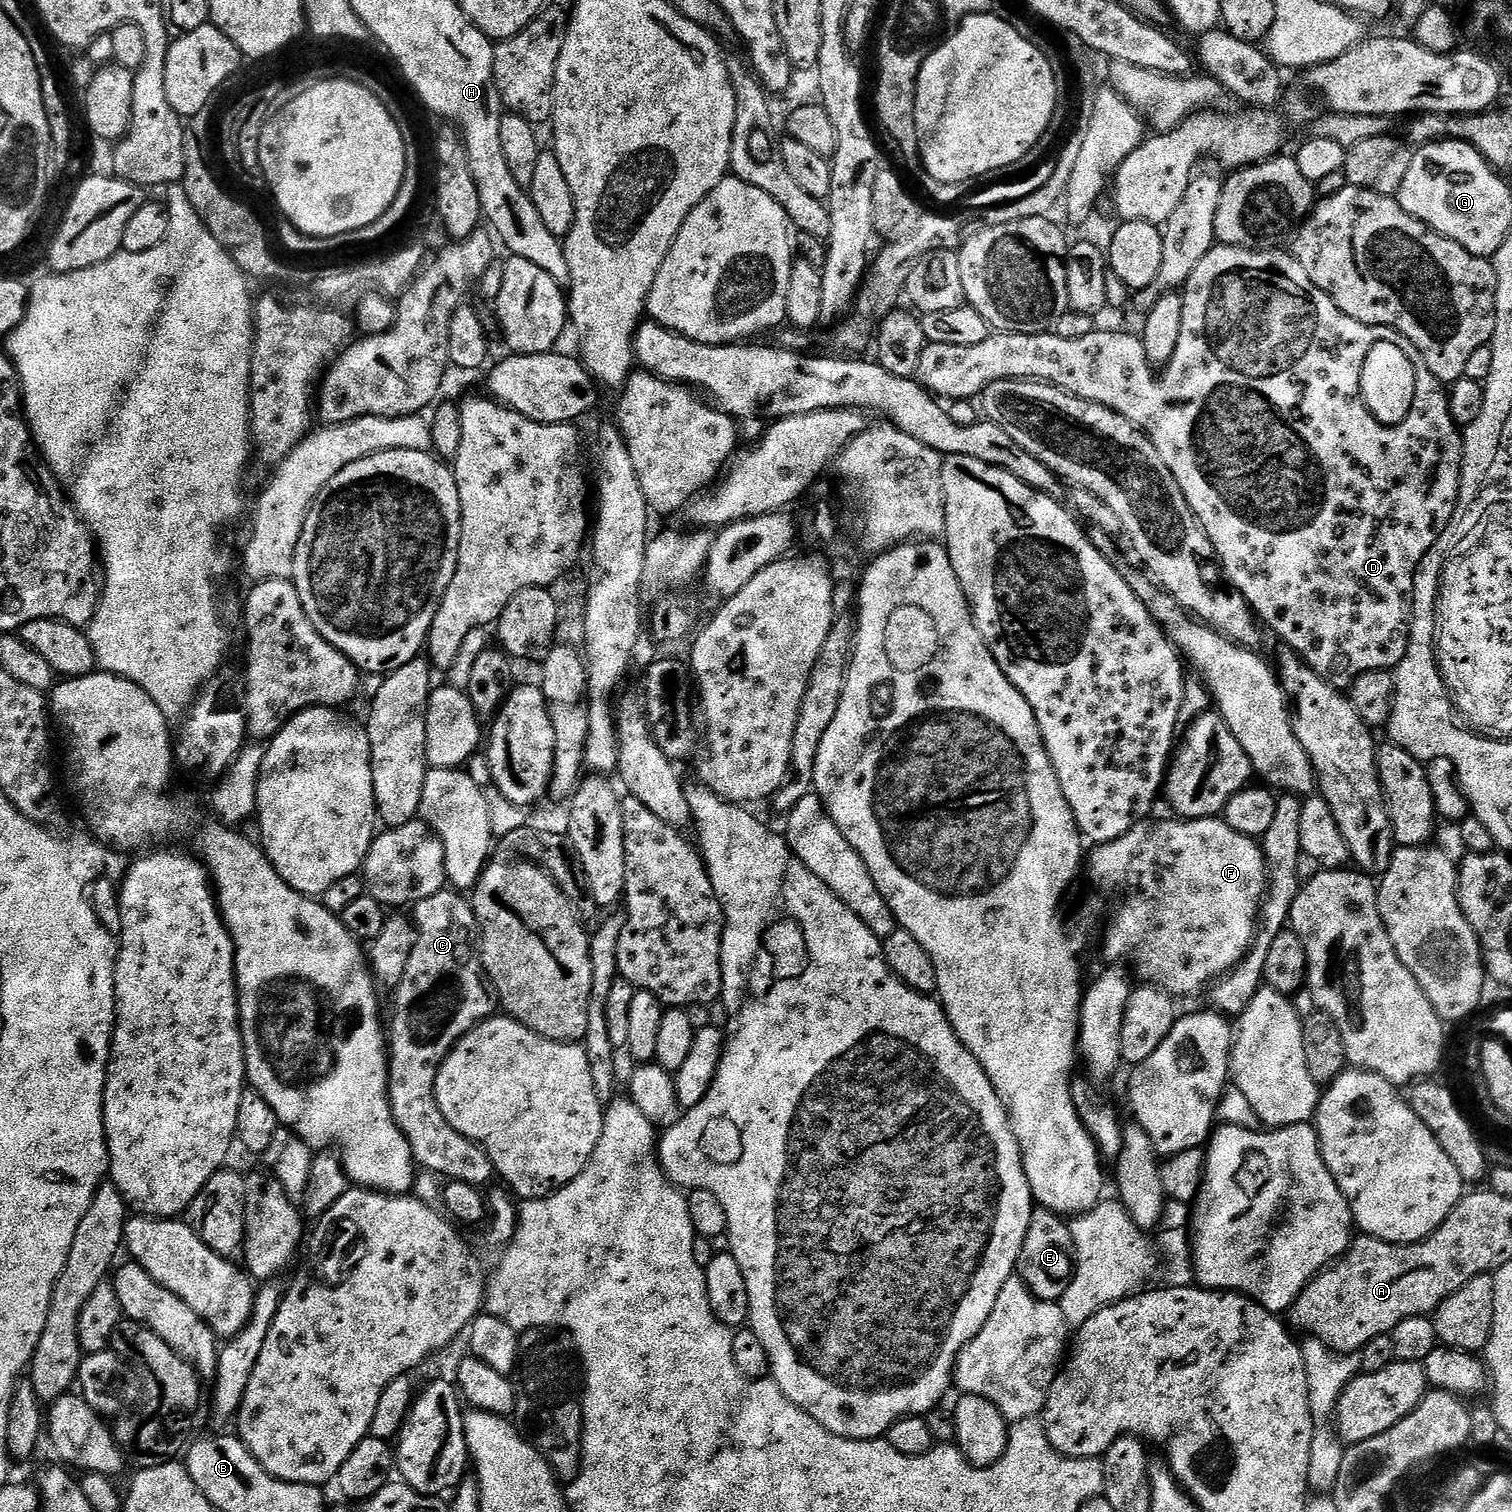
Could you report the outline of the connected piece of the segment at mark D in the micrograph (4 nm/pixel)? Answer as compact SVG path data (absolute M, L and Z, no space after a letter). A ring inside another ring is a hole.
M1213 246L1206 254L1206 258L1202 258L1202 262L1198 262L1198 266L1194 269L1194 274L1190 274L1187 284L1185 284L1182 289L1182 295L1184 297L1184 313L1182 314L1182 334L1178 338L1178 350L1174 350L1174 358L1172 361L1170 361L1169 364L1163 365L1161 372L1164 373L1162 373L1160 377L1156 377L1155 374L1152 373L1155 372L1154 366L1146 358L1144 341L1139 335L1131 336L1128 332L1100 332L1100 330L1094 330L1090 334L1086 334L1086 338L1062 338L1061 336L1057 336L1055 331L1052 330L1045 330L1043 332L1005 332L1000 330L995 334L989 334L982 342L978 342L974 346L946 346L945 344L926 343L924 352L921 354L921 360L918 362L915 379L919 380L933 396L943 398L948 402L953 400L972 400L973 398L979 397L986 390L986 386L990 386L999 380L1039 380L1041 384L1052 384L1055 388L1063 388L1064 391L1071 392L1073 396L1081 396L1083 400L1101 404L1110 410L1114 410L1118 414L1122 414L1122 418L1129 420L1135 428L1139 428L1140 431L1147 436L1150 442L1154 442L1154 450L1158 450L1158 455L1162 457L1162 462L1166 462L1166 466L1170 466L1170 474L1174 474L1174 478L1178 482L1178 486L1186 498L1186 502L1190 502L1190 510L1196 515L1198 522L1204 528L1204 533L1208 536L1208 540L1213 544L1215 559L1224 567L1224 572L1228 575L1228 580L1230 582L1229 585L1243 594L1245 602L1251 605L1251 610L1255 612L1257 617L1262 621L1265 629L1273 628L1273 630L1284 639L1283 643L1291 648L1293 652L1299 654L1301 660L1305 660L1327 684L1332 684L1341 690L1351 688L1352 683L1354 683L1357 678L1370 670L1396 669L1398 662L1402 662L1402 658L1406 654L1406 646L1410 638L1414 574L1418 570L1422 558L1426 558L1430 546L1434 546L1434 542L1438 542L1438 538L1444 533L1446 526L1454 519L1457 510L1456 503L1462 494L1462 489L1460 487L1460 464L1464 460L1464 441L1462 439L1461 429L1453 422L1452 415L1450 414L1448 388L1441 384L1438 378L1434 378L1434 374L1430 374L1430 366L1426 366L1424 360L1417 359L1415 361L1416 389L1414 390L1412 415L1407 421L1406 426L1404 424L1379 424L1374 418L1374 414L1370 414L1370 410L1364 405L1364 399L1360 393L1362 366L1366 366L1366 354L1370 354L1370 350L1374 350L1374 346L1378 346L1378 342L1397 342L1398 333L1392 328L1376 328L1372 324L1363 324L1362 322L1358 322L1358 318L1350 318L1346 315L1325 292L1318 290L1318 286L1314 286L1314 282L1310 282L1310 274L1306 274L1306 270L1302 270L1302 266L1297 262L1296 257L1292 255L1291 251ZM1435 444L1437 450L1440 451L1440 472L1420 472L1418 465L1408 465L1408 456L1412 460L1417 460L1420 464L1426 463L1428 460L1427 448L1432 448Z

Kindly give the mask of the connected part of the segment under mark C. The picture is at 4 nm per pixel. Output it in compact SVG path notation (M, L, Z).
M445 890L434 894L425 900L419 900L414 905L414 923L416 926L416 946L410 956L410 962L406 966L406 974L402 978L402 982L394 990L396 996L396 1013L392 1016L392 1024L390 1020L390 1065L388 1067L388 1100L392 1103L392 1113L396 1119L396 1124L402 1130L402 1134L410 1142L410 1150L412 1156L416 1160L417 1165L421 1169L429 1168L432 1172L437 1172L440 1176L448 1176L449 1181L457 1180L458 1182L466 1182L467 1184L475 1184L477 1186L485 1186L496 1176L496 1168L492 1165L492 1160L488 1157L487 1152L473 1140L467 1140L462 1134L458 1134L458 1130L454 1130L454 1126L450 1126L450 1122L446 1122L446 1118L442 1118L442 1110L438 1110L438 1098L436 1097L436 1079L438 1072L444 1065L445 1058L450 1055L452 1049L455 1048L466 1033L472 1028L477 1028L482 1021L489 1019L497 1011L498 1004L494 999L493 989L490 987L490 981L484 974L484 965L480 962L477 949L474 947L474 933L477 931L476 913L472 910L472 905L467 899L464 900L459 891Z

